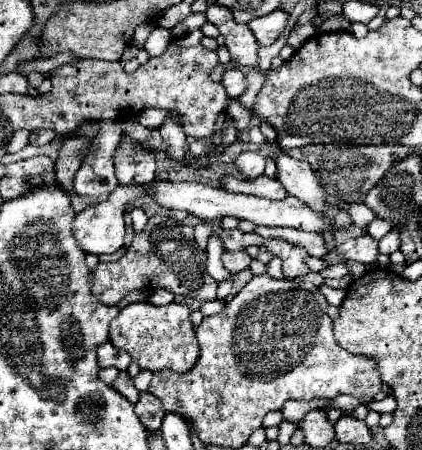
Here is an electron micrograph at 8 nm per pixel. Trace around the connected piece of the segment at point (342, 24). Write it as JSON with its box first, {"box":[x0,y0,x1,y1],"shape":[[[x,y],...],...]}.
{"box":[321,16,351,32],"shape":[[[336,16],[327,19],[321,26],[322,32],[348,30],[351,23],[346,18],[338,18]]]}

